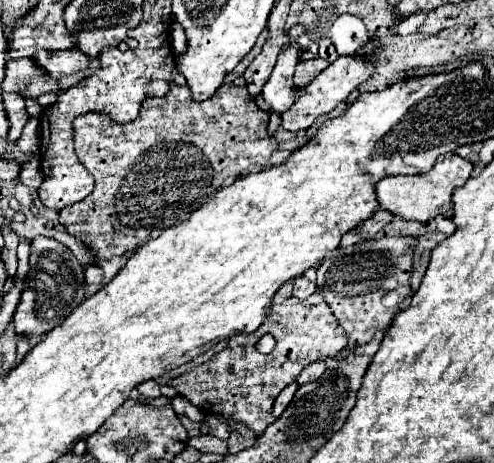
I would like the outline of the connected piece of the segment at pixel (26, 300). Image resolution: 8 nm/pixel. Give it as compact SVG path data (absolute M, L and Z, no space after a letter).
M37 235L31 241L31 257L29 257L29 273L25 277L25 287L21 293L21 301L15 309L15 331L21 335L39 335L57 327L83 299L85 299L85 275L83 267L75 259L75 255L59 241Z

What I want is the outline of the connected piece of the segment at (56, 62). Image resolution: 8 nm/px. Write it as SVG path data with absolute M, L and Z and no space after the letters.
M79 49L37 51L33 55L33 59L55 79L61 79L65 75L75 75L75 73L85 73L89 77L89 75L93 75L95 69L99 69L99 57L89 59Z

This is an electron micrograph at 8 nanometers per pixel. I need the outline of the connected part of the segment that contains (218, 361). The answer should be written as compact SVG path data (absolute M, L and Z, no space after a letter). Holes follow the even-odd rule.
M313 293L307 299L289 297L279 305L271 305L271 311L257 331L253 331L251 335L231 337L229 345L223 351L219 351L203 365L197 365L195 369L171 379L171 385L179 395L189 399L203 413L219 413L225 419L233 417L241 423L247 423L257 435L261 435L265 427L275 421L271 409L281 389L293 383L301 369L311 361L337 355L345 345L345 331L339 327L321 293ZM265 333L271 333L277 341L275 349L269 355L255 351L255 335Z

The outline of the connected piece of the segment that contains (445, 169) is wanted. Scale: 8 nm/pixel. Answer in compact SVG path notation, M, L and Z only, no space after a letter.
M447 155L445 159L437 161L435 167L427 173L419 173L419 175L399 175L399 177L385 177L375 185L375 195L379 199L379 207L389 211L395 217L401 219L415 219L415 221L429 221L437 215L443 217L451 217L453 209L451 209L451 197L453 191L461 185L465 185L465 181L469 179L473 171L473 163L459 157L459 155Z

